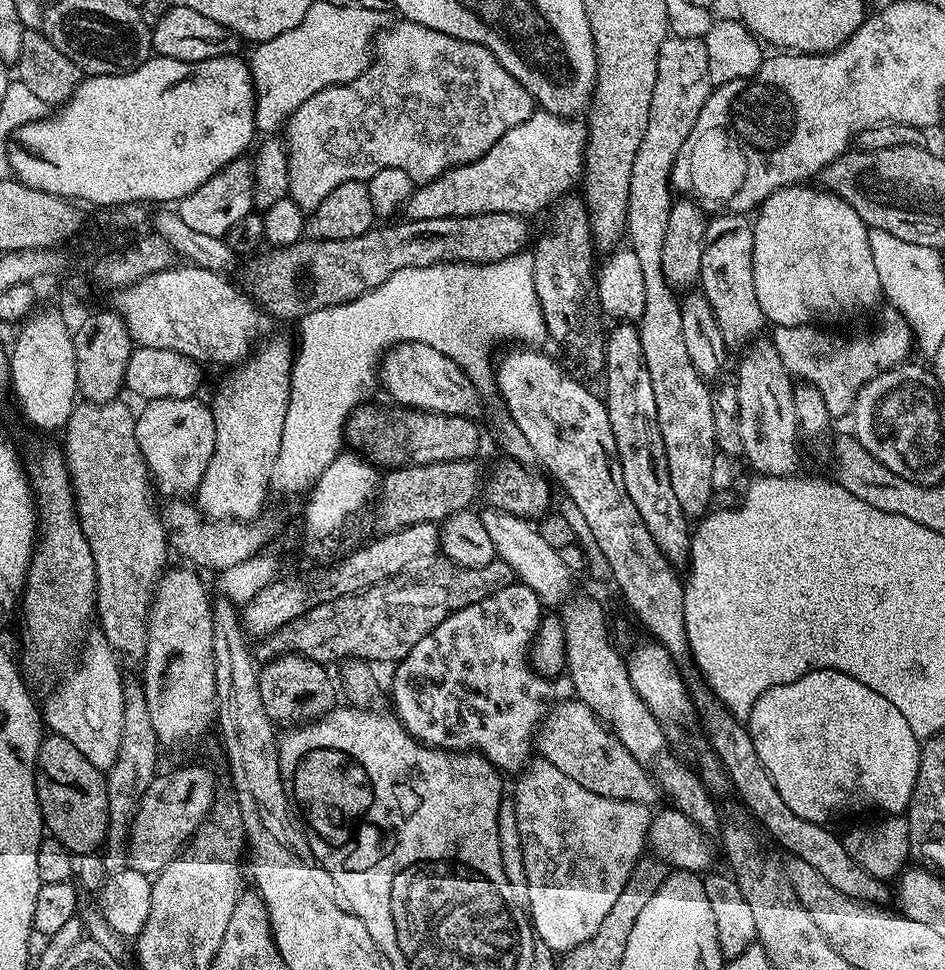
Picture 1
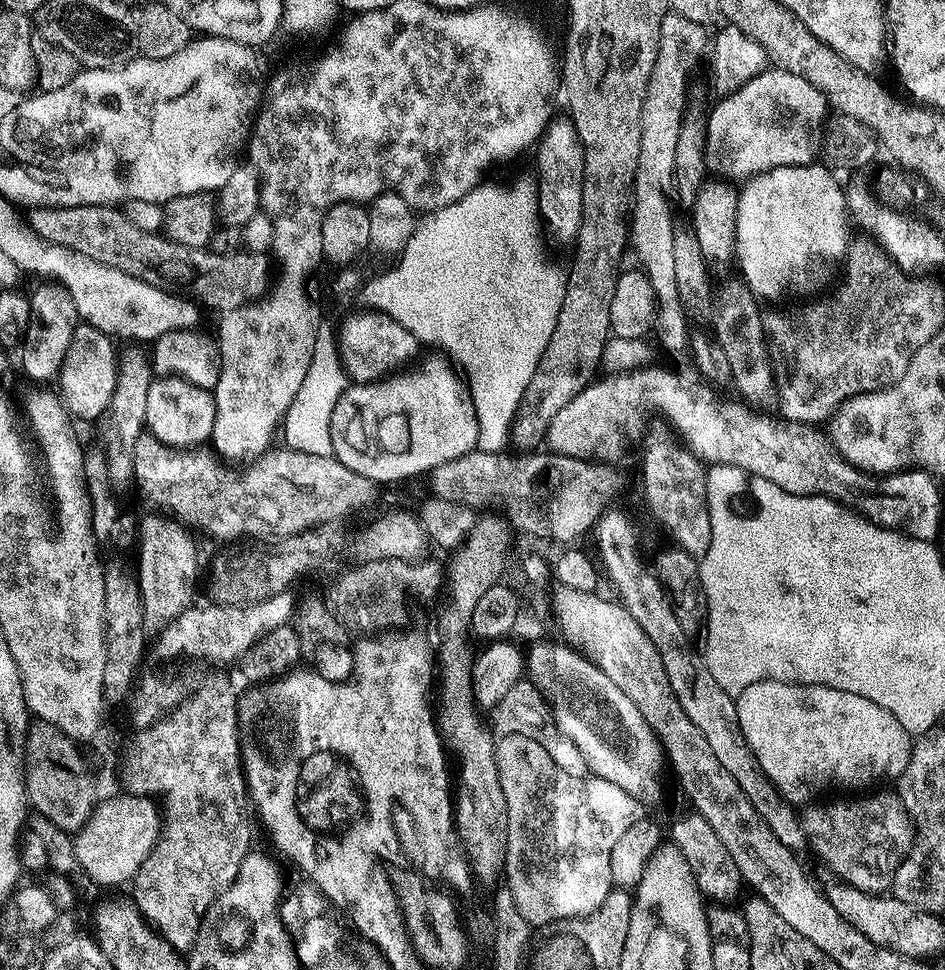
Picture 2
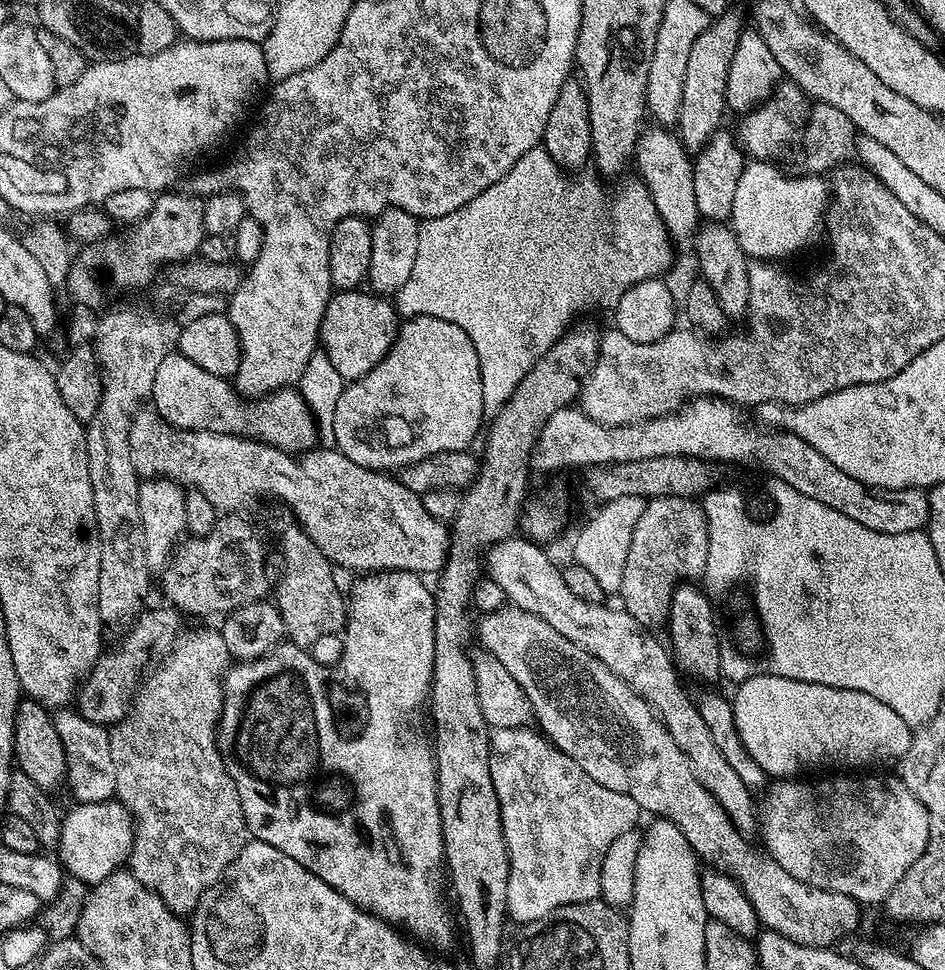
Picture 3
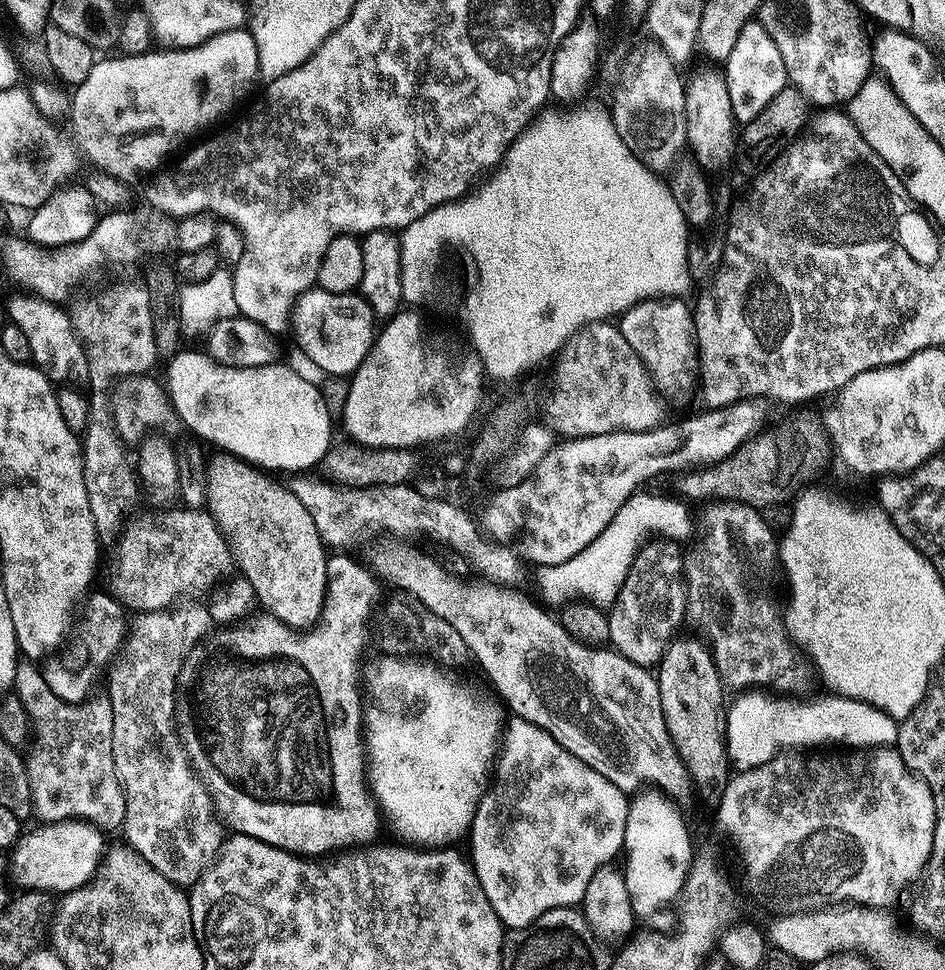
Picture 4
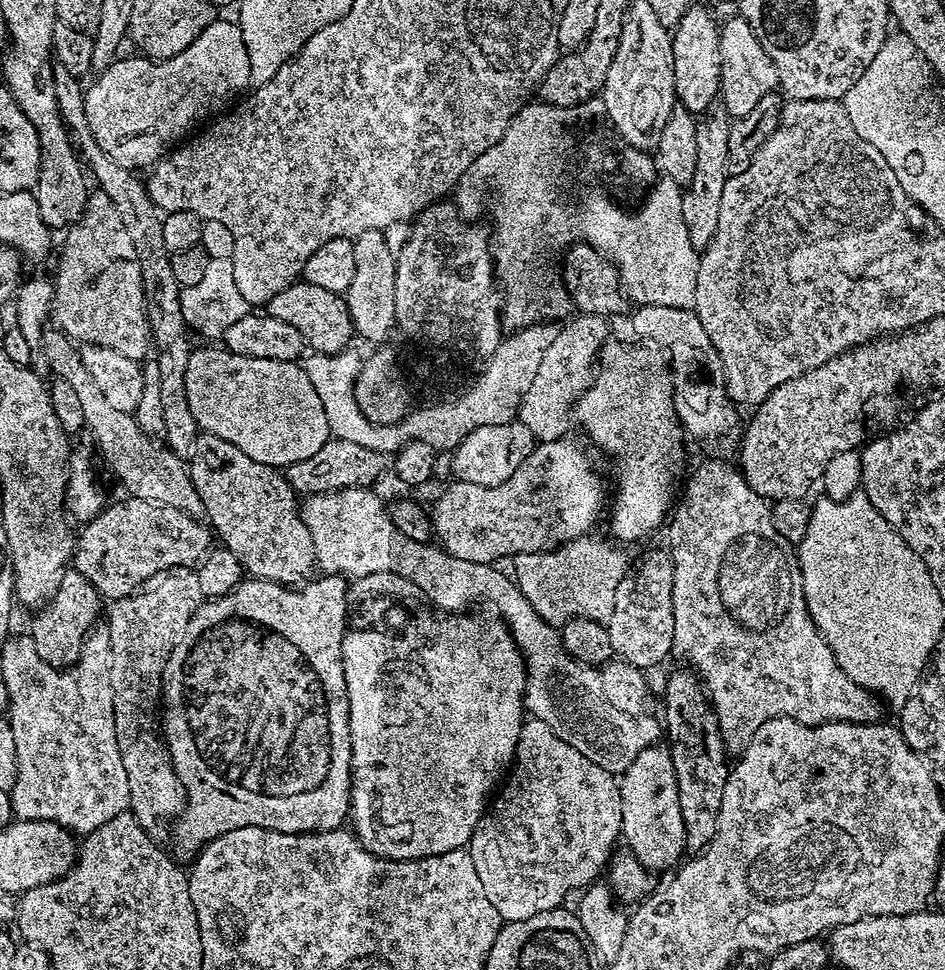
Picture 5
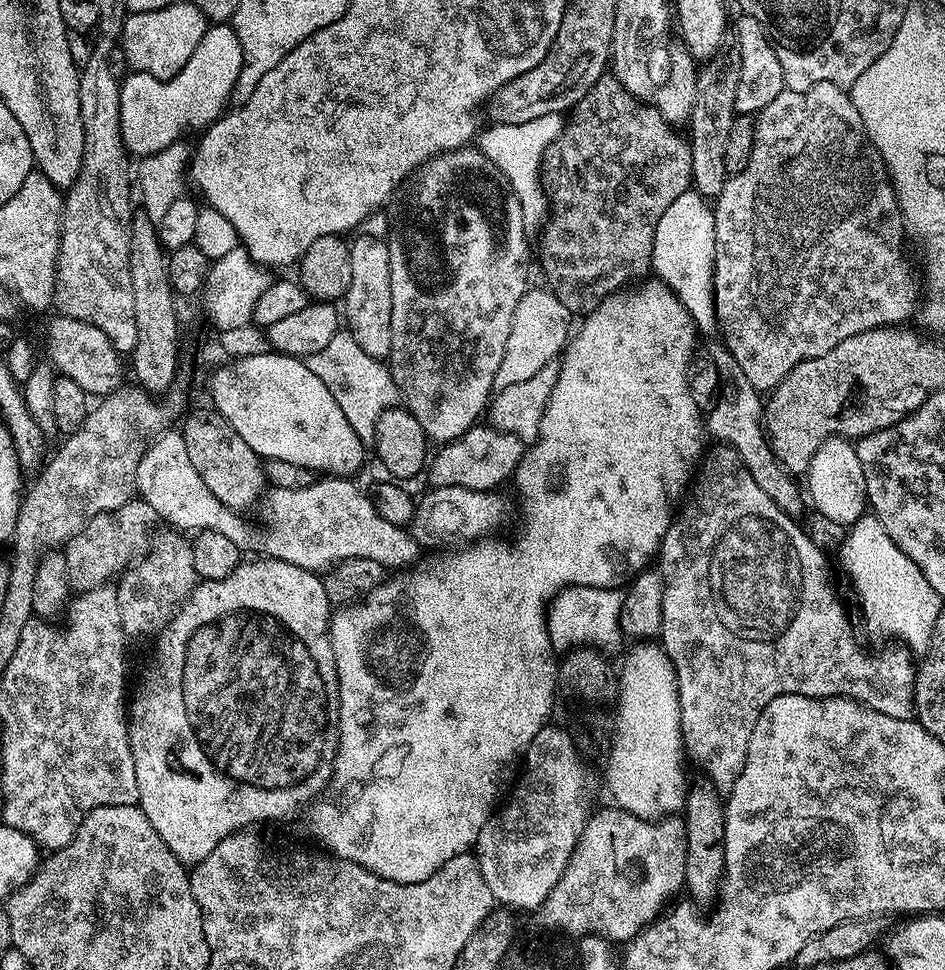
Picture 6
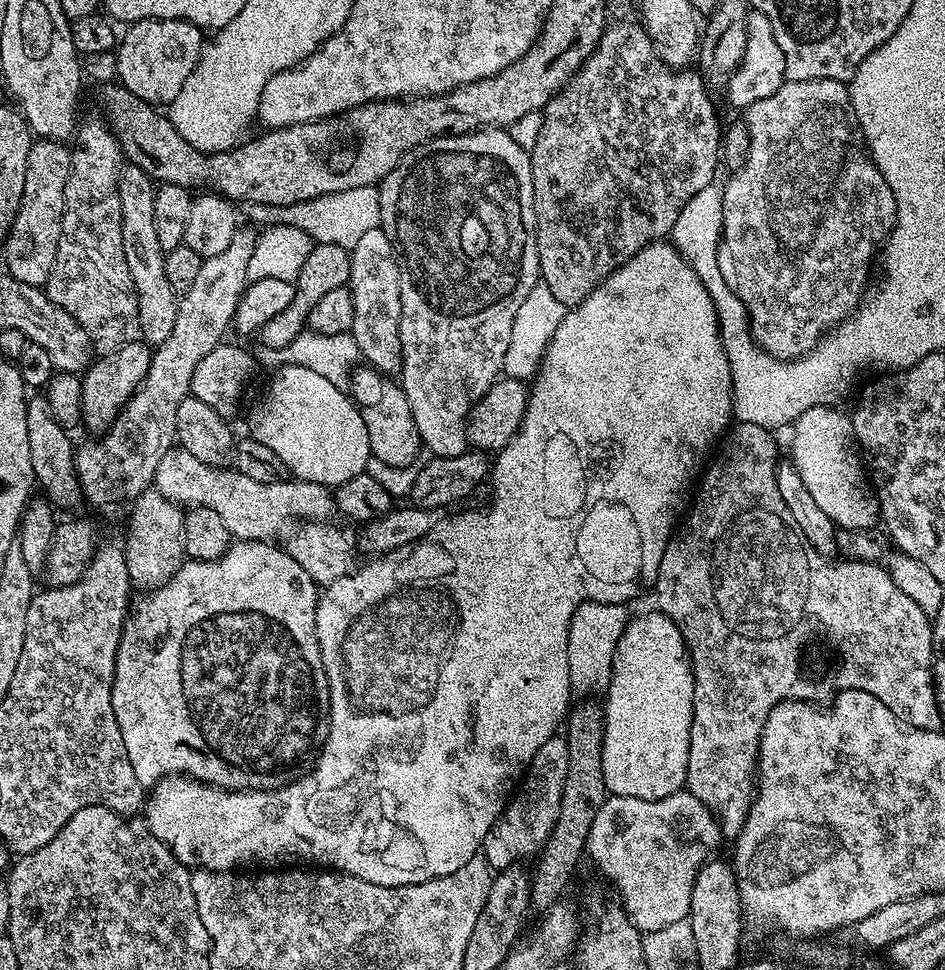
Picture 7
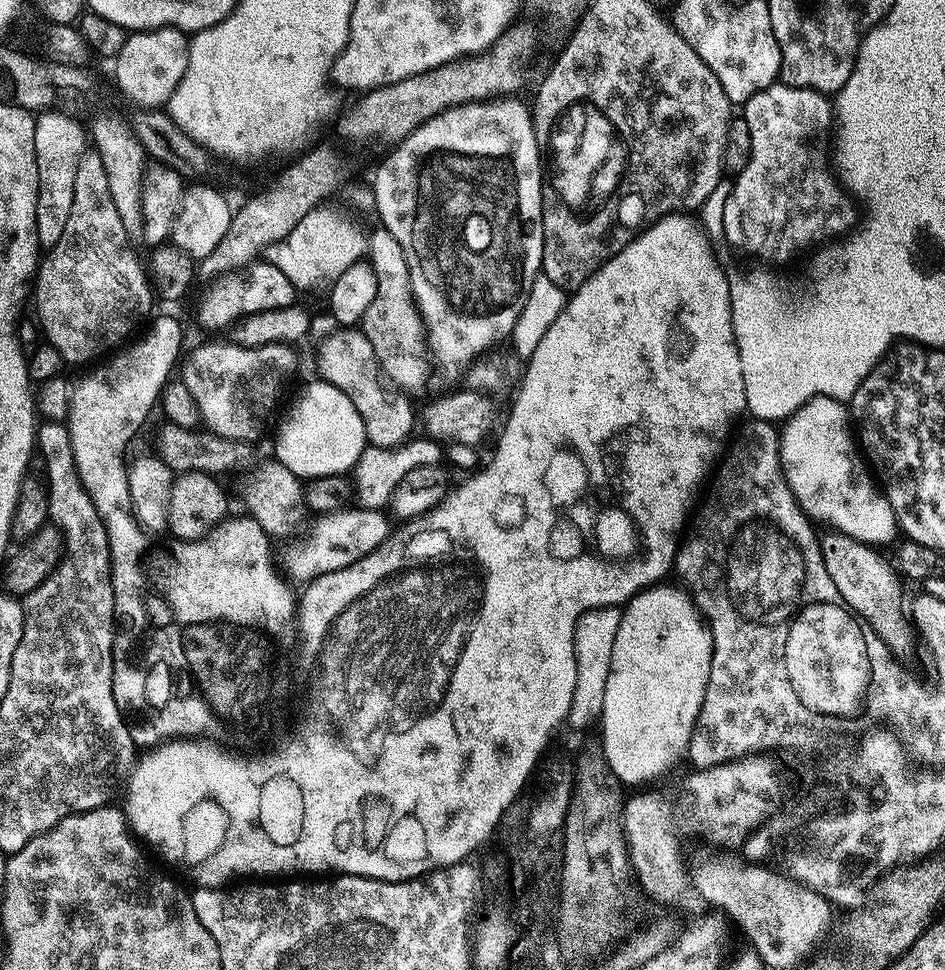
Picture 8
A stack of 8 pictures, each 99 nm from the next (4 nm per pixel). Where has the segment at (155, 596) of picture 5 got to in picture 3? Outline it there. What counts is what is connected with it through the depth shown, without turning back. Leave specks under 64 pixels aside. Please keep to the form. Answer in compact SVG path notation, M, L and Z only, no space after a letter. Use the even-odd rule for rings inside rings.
M215 627L196 628L193 630L193 632L186 633L185 636L179 636L180 635L177 635L175 637L175 640L177 639L176 645L173 646L172 653L170 653L168 656L168 661L166 661L165 664L158 665L156 669L154 669L155 667L153 667L151 671L149 671L147 675L145 675L143 679L139 681L138 687L134 695L131 697L128 712L125 713L124 717L117 721L116 724L111 725L108 734L108 741L110 742L110 758L114 762L114 786L116 787L115 799L119 800L120 803L124 805L125 810L128 811L129 814L131 814L132 822L134 825L132 829L132 850L126 861L127 867L134 874L134 878L138 878L138 882L142 882L145 886L147 886L147 888L150 889L150 891L156 892L158 894L158 898L162 898L162 902L166 902L166 906L170 909L171 912L174 912L177 916L184 918L189 914L195 912L196 903L198 903L198 901L200 900L200 895L202 895L204 891L208 889L211 884L213 884L213 882L220 879L225 869L227 869L229 864L231 864L232 859L234 859L234 857L236 857L236 855L240 853L240 849L244 847L246 843L246 825L244 823L244 815L242 814L240 799L238 798L238 790L234 786L234 782L230 778L230 774L224 770L224 757L220 755L220 748L216 744L218 725L221 723L222 713L224 710L224 686L222 683L222 677L225 675L226 669L229 667L230 655L226 648L226 644L223 641L222 634Z

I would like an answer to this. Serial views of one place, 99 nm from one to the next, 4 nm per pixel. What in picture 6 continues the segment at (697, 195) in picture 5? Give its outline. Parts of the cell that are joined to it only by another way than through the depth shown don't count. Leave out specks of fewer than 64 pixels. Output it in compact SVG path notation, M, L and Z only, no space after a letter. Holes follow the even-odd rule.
M737 49L717 53L698 71L696 98L688 120L691 144L692 178L695 191L705 198L715 198L724 189L727 180L725 170L727 139L731 123L738 114L734 106L738 81L741 78L741 56Z

